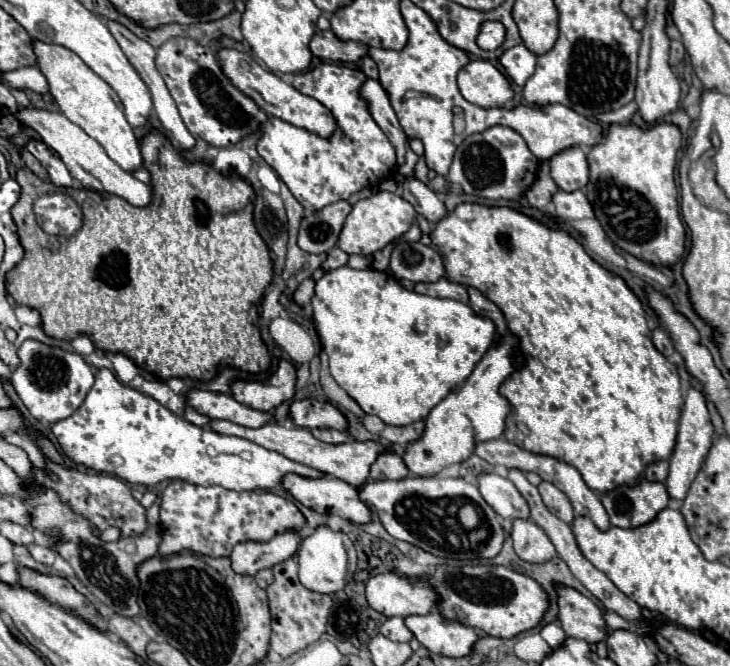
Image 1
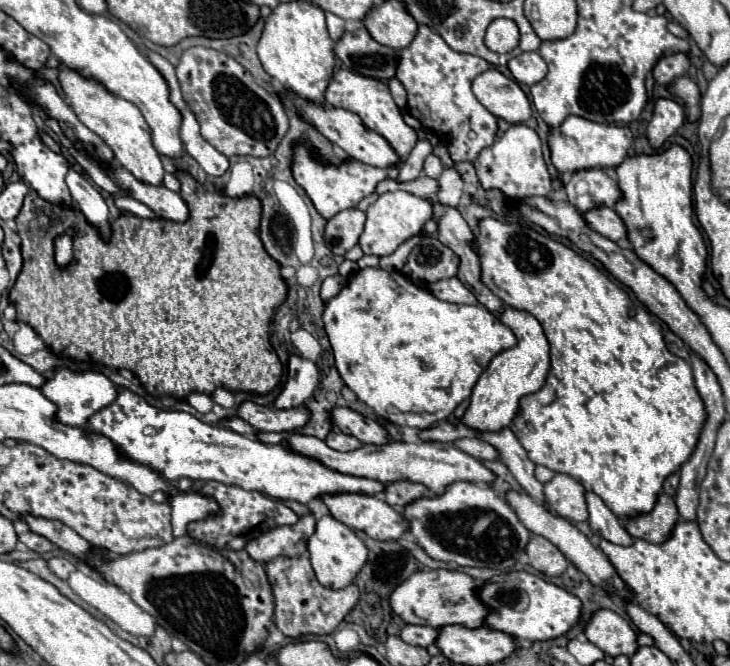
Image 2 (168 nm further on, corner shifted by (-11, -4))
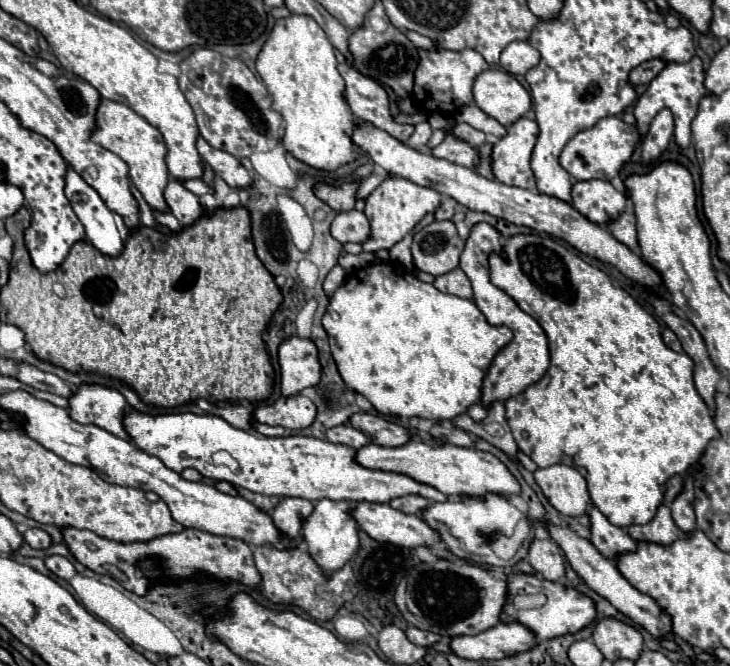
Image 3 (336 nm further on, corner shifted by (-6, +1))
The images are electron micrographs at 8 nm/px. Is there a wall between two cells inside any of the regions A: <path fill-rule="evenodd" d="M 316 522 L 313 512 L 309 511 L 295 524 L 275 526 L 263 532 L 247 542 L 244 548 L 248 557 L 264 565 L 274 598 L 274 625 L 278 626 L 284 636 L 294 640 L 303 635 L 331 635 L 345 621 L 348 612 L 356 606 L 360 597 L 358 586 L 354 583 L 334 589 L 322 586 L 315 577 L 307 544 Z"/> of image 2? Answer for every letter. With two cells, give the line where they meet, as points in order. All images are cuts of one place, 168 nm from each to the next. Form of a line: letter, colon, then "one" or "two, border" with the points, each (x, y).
A: two, border (307, 555), (304, 553), (293, 557), (279, 555), (269, 559), (264, 565)

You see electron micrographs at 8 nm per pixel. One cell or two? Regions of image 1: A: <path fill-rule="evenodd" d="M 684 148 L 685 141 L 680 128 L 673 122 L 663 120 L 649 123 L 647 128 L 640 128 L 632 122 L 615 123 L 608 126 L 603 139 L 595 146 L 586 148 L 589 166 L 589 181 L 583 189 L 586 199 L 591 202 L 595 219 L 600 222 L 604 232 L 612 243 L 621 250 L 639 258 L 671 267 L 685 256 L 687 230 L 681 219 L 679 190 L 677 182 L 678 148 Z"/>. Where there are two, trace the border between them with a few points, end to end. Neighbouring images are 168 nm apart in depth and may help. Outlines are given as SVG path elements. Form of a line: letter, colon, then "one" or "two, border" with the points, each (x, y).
A: one

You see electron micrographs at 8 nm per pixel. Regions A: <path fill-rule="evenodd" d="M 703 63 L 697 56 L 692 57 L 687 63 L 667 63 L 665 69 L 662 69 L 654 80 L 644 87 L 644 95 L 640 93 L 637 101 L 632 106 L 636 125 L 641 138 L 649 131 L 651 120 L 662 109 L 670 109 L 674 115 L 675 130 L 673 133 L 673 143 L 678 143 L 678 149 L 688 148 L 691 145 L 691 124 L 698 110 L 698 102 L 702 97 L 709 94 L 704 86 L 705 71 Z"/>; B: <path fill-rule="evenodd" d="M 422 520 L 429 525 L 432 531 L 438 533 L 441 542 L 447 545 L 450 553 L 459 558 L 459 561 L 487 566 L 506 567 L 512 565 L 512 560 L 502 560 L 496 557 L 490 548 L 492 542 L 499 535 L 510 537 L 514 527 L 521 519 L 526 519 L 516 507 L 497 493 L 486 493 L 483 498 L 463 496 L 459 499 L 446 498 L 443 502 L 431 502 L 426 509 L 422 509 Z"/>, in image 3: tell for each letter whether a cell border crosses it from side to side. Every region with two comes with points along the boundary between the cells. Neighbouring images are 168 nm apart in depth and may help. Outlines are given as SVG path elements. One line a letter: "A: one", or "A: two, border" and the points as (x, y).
A: one
B: one

